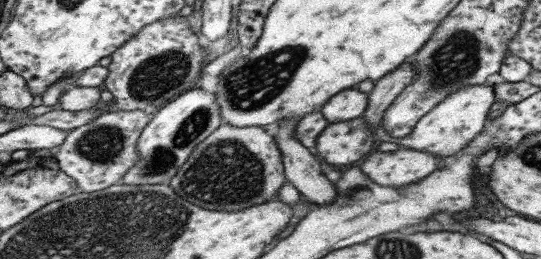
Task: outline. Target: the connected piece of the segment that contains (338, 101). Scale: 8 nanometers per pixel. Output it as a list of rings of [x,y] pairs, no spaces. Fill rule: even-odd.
[[[356,87],[339,90],[324,101],[320,112],[328,123],[347,121],[359,117],[365,111],[368,96]]]

